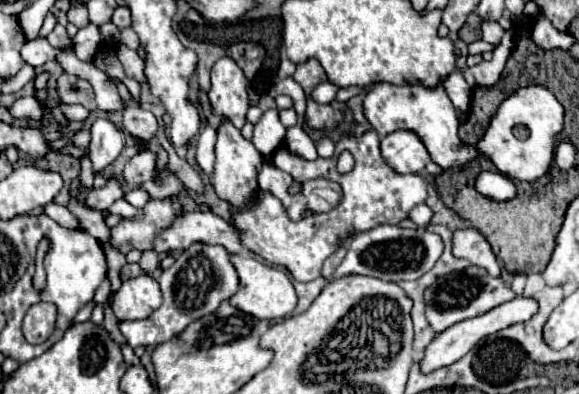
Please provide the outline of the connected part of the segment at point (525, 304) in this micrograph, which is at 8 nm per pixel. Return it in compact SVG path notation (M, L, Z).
M513 298L481 316L475 316L475 318L469 318L469 320L463 320L463 322L457 322L453 326L449 326L447 330L443 330L441 334L437 334L431 344L427 344L427 348L423 350L423 358L419 360L419 368L423 374L429 374L429 372L435 372L439 368L445 368L445 366L451 366L455 364L459 358L463 358L481 338L489 336L489 334L495 334L511 324L517 324L517 322L525 322L527 318L531 318L533 314L537 312L537 302L531 300L531 298Z

